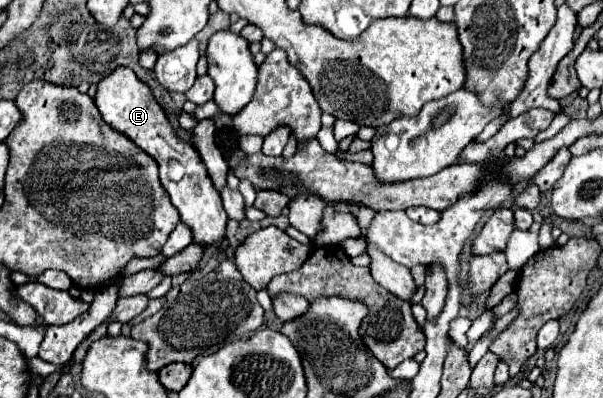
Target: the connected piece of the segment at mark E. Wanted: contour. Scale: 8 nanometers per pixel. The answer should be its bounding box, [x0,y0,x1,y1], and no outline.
[95,67,227,247]

